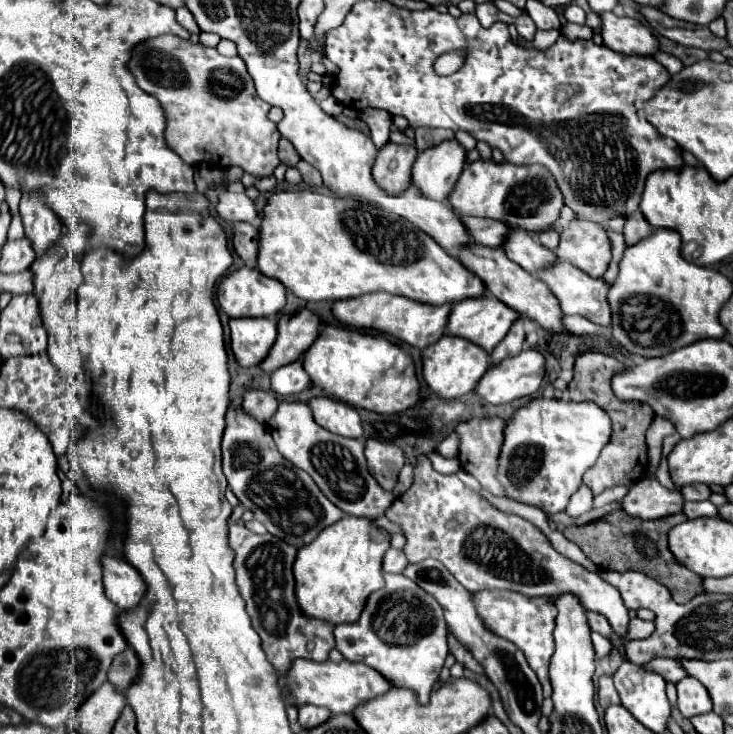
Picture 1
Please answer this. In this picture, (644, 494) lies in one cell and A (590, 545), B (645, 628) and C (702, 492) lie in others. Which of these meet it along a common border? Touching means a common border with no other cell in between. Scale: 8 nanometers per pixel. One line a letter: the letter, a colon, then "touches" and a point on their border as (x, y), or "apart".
A: touches (648, 520)
B: apart
C: touches (681, 493)

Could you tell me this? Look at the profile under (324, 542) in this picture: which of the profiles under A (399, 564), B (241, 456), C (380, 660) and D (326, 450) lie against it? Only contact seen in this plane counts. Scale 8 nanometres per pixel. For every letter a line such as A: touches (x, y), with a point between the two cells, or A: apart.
A: touches (382, 558)
B: touches (321, 532)
C: touches (363, 608)
D: touches (359, 516)

